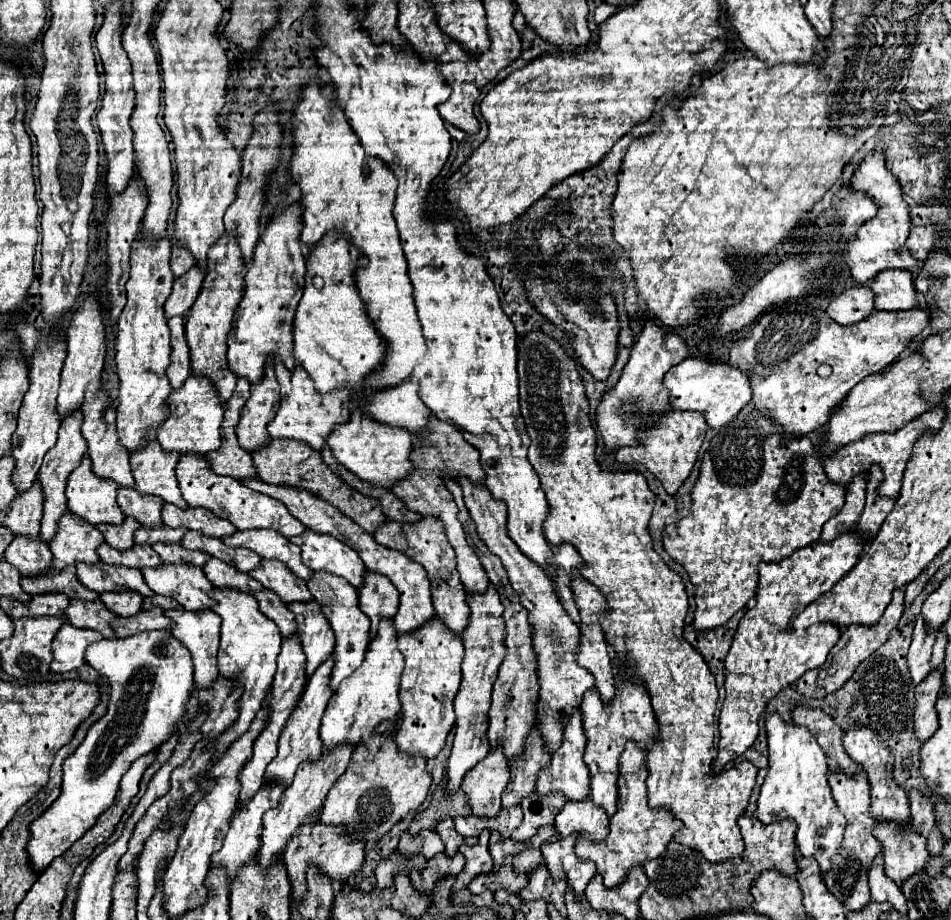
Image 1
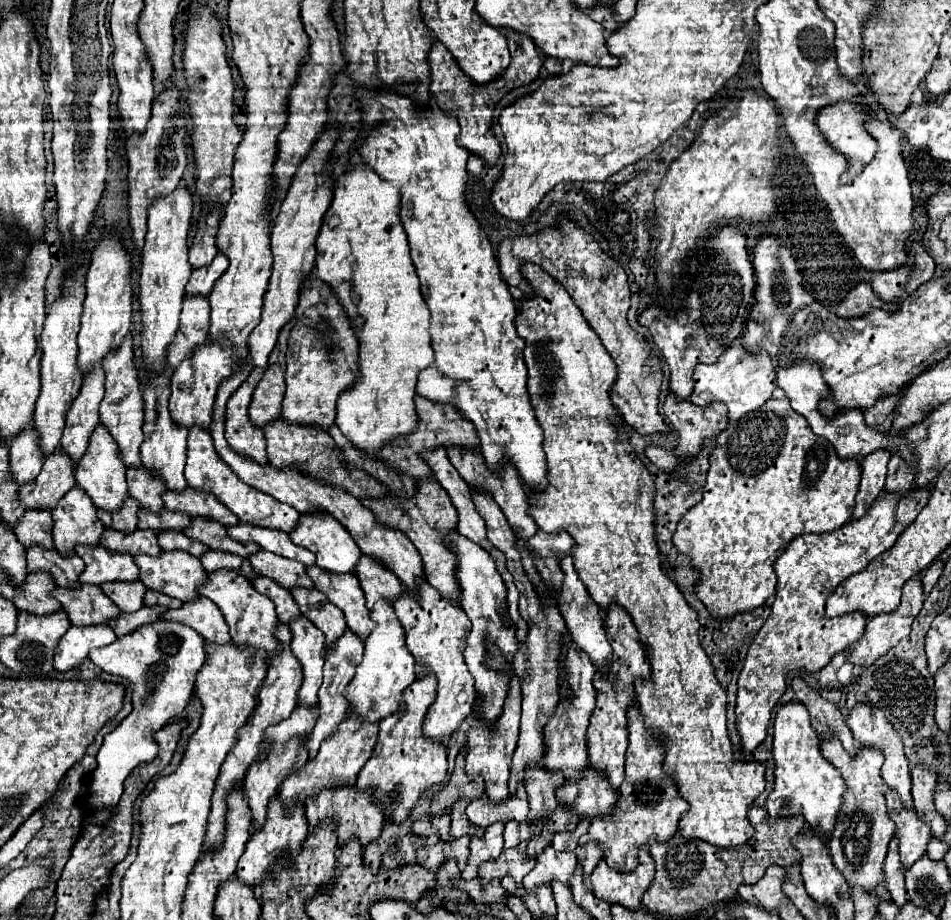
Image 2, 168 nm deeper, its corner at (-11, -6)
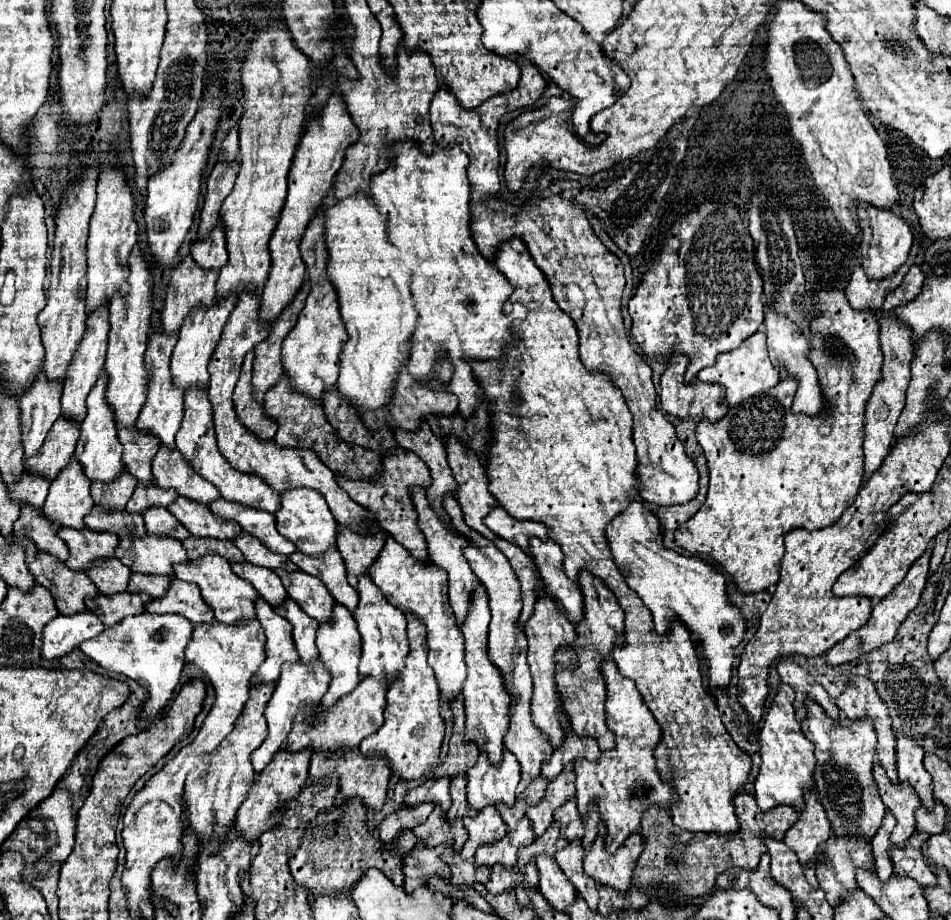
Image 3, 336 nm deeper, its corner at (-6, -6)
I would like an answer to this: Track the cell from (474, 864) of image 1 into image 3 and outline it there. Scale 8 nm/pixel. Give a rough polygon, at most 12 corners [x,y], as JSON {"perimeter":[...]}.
{"perimeter":[[496,808],[462,822],[470,834],[460,852],[470,860],[480,846],[506,836]]}

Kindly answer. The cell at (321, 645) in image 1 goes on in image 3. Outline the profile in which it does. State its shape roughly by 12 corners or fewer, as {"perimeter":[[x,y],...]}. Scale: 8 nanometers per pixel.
{"perimeter":[[292,572],[288,596],[318,624],[334,614],[322,580]]}

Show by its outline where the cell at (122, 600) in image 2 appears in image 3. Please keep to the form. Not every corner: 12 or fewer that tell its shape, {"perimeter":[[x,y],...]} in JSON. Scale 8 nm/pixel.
{"perimeter":[[102,564],[88,576],[102,594],[126,592],[132,572]]}

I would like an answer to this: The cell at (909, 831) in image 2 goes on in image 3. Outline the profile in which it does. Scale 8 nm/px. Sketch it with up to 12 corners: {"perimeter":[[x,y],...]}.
{"perimeter":[[880,764],[874,780],[898,822],[890,840],[902,848],[922,804],[908,784],[892,784]]}

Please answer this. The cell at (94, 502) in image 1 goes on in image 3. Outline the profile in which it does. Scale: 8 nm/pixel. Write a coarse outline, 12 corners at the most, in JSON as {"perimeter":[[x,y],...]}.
{"perimeter":[[90,392],[74,458],[90,482],[122,474],[122,444],[102,400]]}

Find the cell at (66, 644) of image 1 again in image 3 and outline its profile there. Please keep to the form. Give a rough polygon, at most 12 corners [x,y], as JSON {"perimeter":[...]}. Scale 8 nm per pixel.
{"perimeter":[[92,612],[56,616],[44,628],[42,656],[56,660],[106,626]]}

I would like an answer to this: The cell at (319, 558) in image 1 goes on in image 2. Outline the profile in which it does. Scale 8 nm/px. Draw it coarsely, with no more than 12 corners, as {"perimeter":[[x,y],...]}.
{"perimeter":[[305,512],[289,536],[319,568],[355,572],[361,550],[327,512]]}

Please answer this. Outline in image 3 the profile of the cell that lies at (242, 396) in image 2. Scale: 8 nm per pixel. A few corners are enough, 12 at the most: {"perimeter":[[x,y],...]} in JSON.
{"perimeter":[[254,352],[242,364],[232,402],[238,422],[260,440],[272,440],[278,426],[252,398]]}

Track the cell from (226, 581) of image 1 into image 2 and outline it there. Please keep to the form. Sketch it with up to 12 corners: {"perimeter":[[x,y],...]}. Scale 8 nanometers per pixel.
{"perimeter":[[207,550],[203,568],[207,572],[231,568],[247,578],[255,578],[253,568],[231,552]]}

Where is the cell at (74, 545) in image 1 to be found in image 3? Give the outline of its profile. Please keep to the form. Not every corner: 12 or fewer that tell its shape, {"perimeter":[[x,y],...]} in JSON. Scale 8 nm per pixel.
{"perimeter":[[72,458],[50,484],[44,514],[82,530],[92,508],[90,482]]}

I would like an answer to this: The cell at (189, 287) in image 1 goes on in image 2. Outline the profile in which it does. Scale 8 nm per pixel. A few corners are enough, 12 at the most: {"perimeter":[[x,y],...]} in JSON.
{"perimeter":[[221,252],[195,268],[187,284],[189,296],[207,296],[227,270]]}

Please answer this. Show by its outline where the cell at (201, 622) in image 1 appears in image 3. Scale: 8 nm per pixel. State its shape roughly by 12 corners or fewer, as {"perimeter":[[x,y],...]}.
{"perimeter":[[174,580],[166,596],[146,604],[152,614],[180,614],[212,624],[200,588]]}

